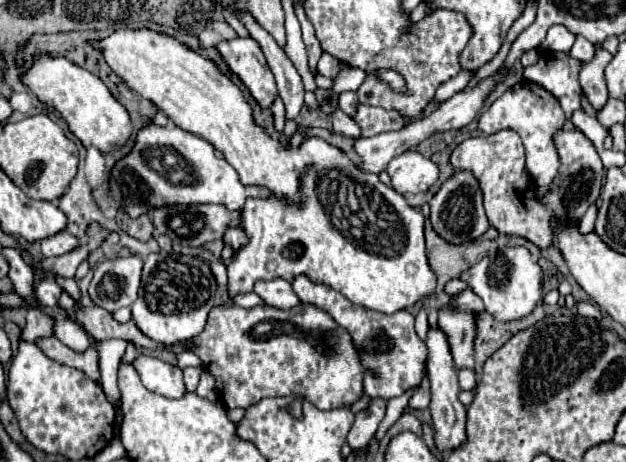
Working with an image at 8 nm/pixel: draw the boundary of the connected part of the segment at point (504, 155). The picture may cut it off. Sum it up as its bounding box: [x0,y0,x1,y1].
[450,128,604,250]

